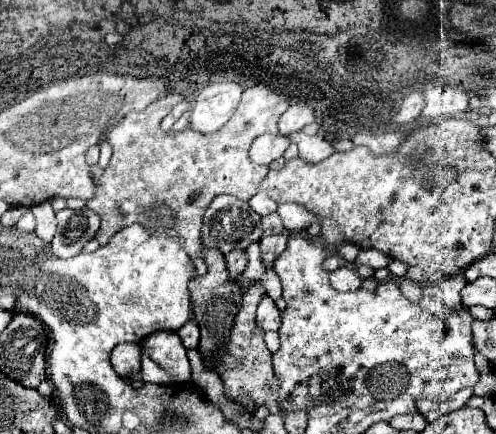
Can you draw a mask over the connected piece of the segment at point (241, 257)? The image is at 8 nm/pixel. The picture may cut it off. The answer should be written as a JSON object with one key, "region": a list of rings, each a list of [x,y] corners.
{"region":[[[232,250],[230,254],[224,256],[226,266],[228,266],[228,278],[238,278],[242,274],[242,270],[246,268],[246,252],[242,250]]]}

